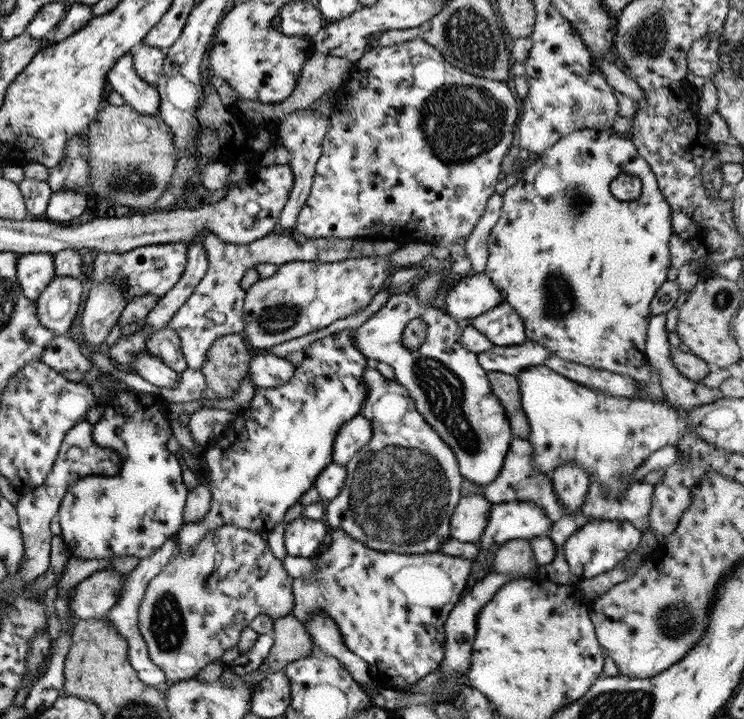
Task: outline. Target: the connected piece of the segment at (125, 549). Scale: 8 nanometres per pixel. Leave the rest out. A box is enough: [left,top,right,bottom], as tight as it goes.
[57,386,188,560]

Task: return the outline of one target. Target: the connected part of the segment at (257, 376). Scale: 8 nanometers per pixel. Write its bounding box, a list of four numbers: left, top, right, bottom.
[249,353,296,390]

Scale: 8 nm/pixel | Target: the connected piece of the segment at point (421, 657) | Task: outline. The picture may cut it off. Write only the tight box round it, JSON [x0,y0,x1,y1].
[293,529,474,691]

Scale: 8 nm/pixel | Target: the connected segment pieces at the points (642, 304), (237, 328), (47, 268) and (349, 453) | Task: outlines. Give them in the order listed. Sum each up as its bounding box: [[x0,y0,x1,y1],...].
[[484,128,672,385],[168,231,331,369],[17,253,55,302],[332,414,372,465]]

